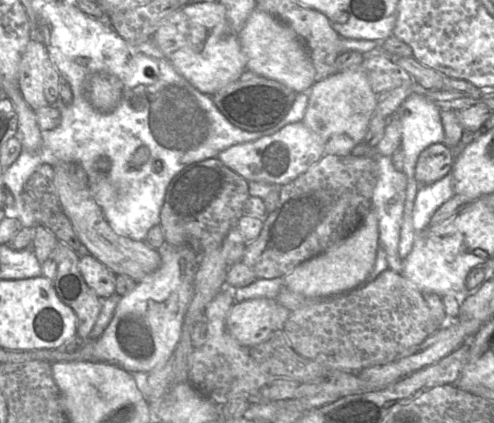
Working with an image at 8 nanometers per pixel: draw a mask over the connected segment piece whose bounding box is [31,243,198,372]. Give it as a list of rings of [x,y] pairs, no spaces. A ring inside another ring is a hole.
[[[163,244],[158,248],[161,257],[161,264],[157,270],[137,281],[135,288],[120,297],[114,310],[113,317],[102,333],[92,343],[83,344],[74,352],[57,350],[31,350],[43,354],[43,358],[34,359],[47,362],[58,361],[91,361],[106,362],[120,365],[128,372],[150,372],[156,367],[166,363],[174,354],[180,341],[184,317],[193,295],[194,278],[198,266],[198,255],[190,247],[177,247]]]

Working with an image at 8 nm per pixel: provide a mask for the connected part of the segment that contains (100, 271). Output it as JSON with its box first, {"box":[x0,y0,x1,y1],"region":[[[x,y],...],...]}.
{"box":[78,253,116,300],"region":[[[89,253],[79,257],[78,267],[87,285],[103,300],[113,295],[116,274]]]}

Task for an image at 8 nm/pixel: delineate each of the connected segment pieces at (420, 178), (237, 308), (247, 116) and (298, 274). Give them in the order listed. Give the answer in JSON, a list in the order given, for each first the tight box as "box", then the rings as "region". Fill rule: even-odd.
[{"box":[415,143,454,185],"region":[[[444,143],[425,148],[418,156],[415,177],[419,185],[429,185],[451,172],[454,162],[453,150]]]},{"box":[226,298,291,348],"region":[[[254,298],[235,302],[227,314],[226,328],[242,346],[249,348],[266,341],[274,331],[283,329],[290,313],[291,311],[272,298]]]},{"box":[211,70,297,132],"region":[[[245,70],[239,79],[220,89],[211,98],[233,125],[254,132],[266,130],[279,123],[290,110],[297,94],[284,84]]]},{"box":[283,206,379,297],"region":[[[370,206],[361,224],[349,236],[321,254],[300,263],[283,276],[284,286],[291,292],[307,297],[332,296],[352,289],[372,270],[379,245],[378,216]]]}]

